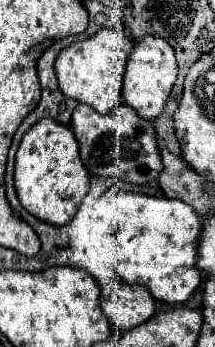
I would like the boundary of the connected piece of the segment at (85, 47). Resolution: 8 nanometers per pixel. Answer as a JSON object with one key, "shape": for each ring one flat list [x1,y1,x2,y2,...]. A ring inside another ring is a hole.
{"shape":[[101,28,95,36,61,50,61,54,55,60,55,72,63,94,71,96,81,104,89,104,99,114,109,114,109,110,113,110,117,104,124,103,123,74,131,50,133,40,129,40,117,28]]}

